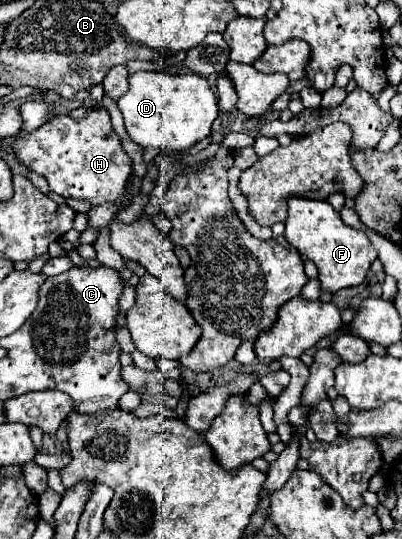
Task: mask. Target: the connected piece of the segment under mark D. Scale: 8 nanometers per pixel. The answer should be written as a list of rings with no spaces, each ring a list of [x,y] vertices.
[[[137,71],[129,75],[129,91],[117,101],[125,131],[133,143],[159,151],[183,151],[211,135],[211,125],[219,115],[217,95],[211,91],[205,77],[171,75],[159,71]]]

